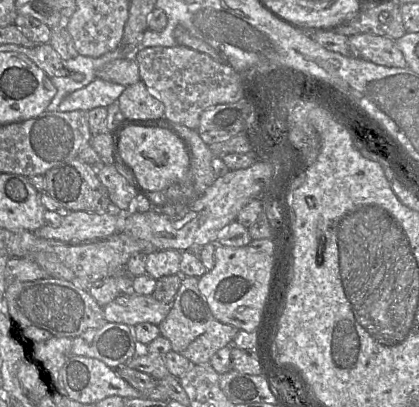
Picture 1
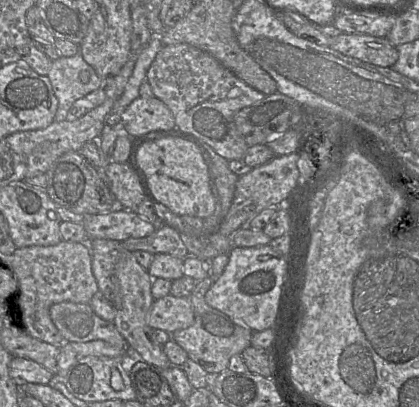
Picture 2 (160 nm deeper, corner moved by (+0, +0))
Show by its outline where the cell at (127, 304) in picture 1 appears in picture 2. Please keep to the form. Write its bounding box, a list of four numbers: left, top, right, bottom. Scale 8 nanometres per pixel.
[147,294,194,333]

